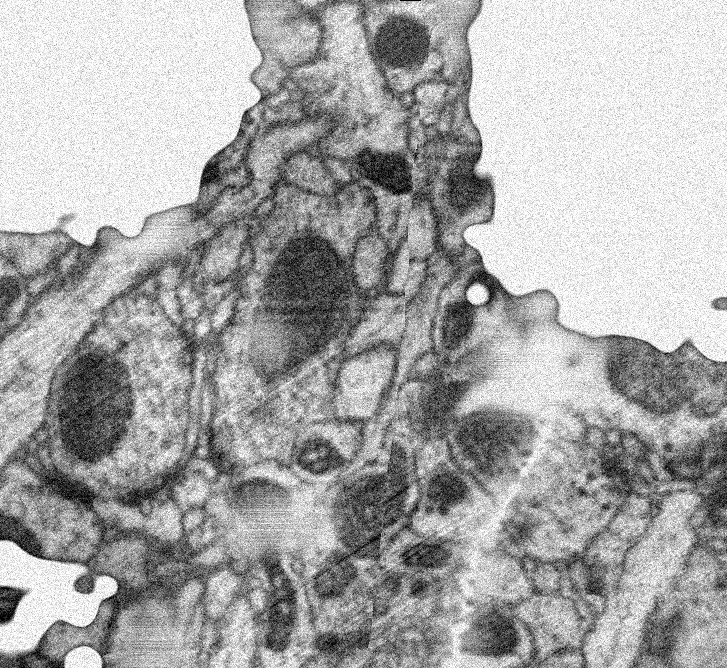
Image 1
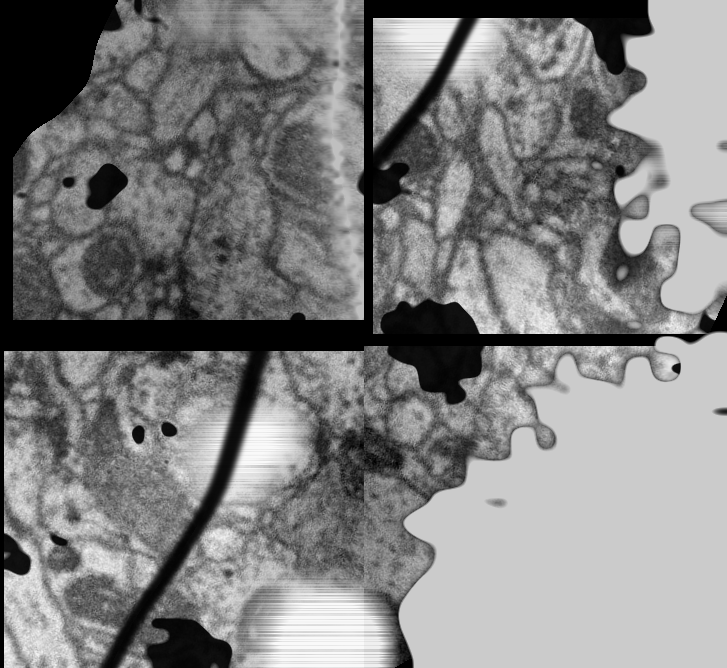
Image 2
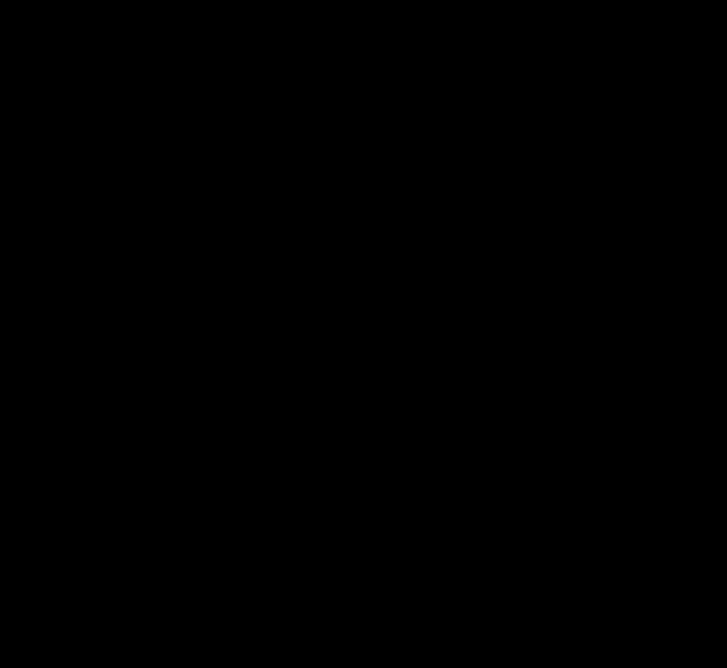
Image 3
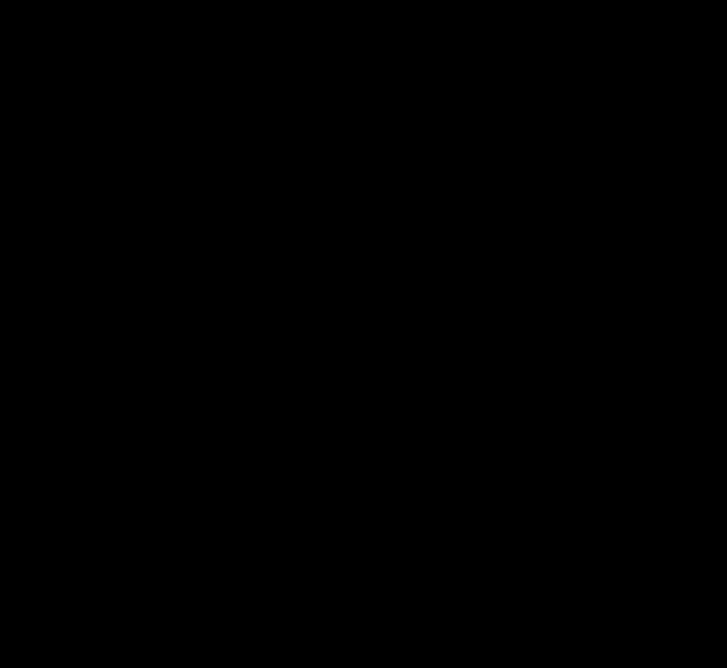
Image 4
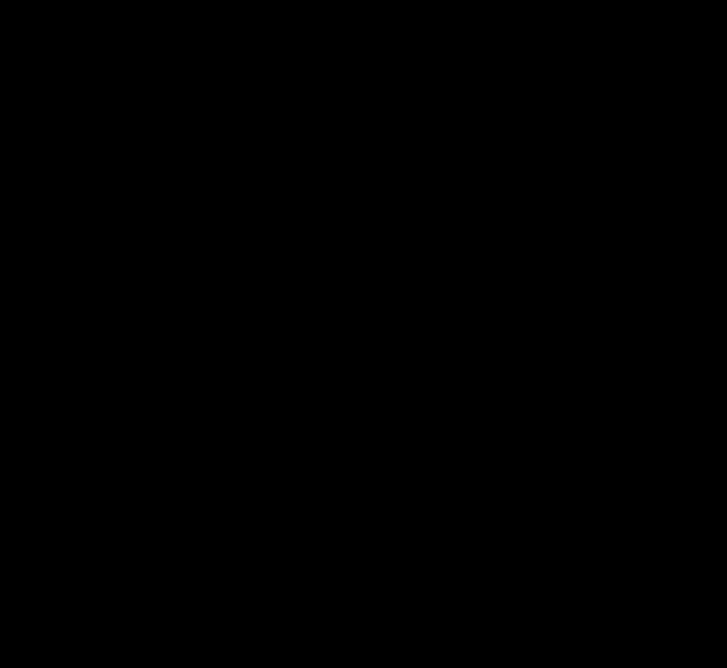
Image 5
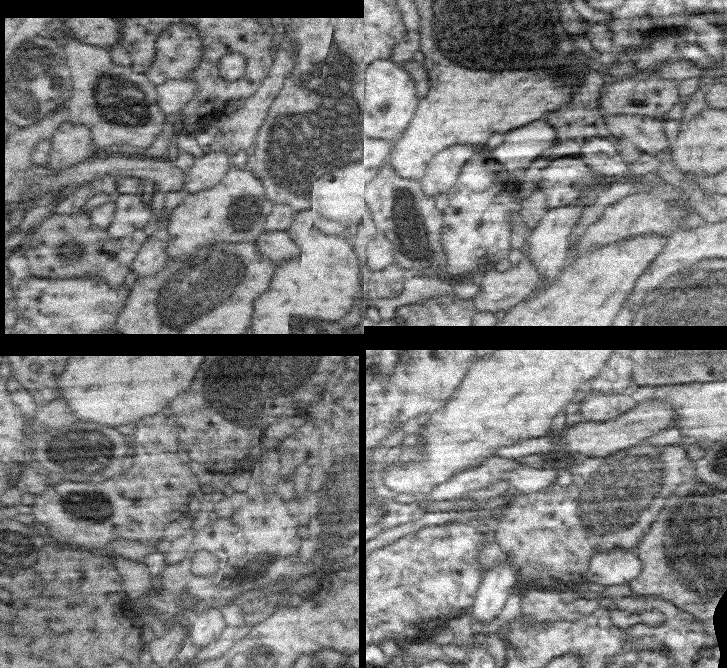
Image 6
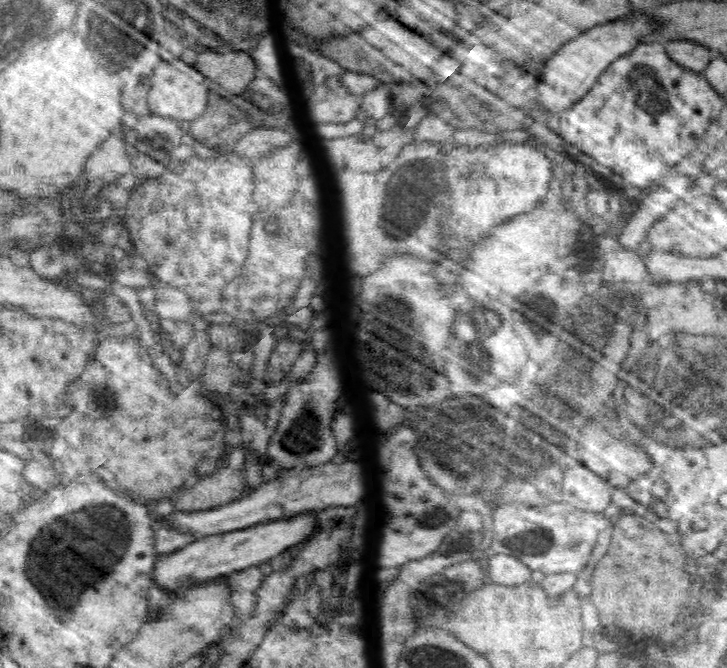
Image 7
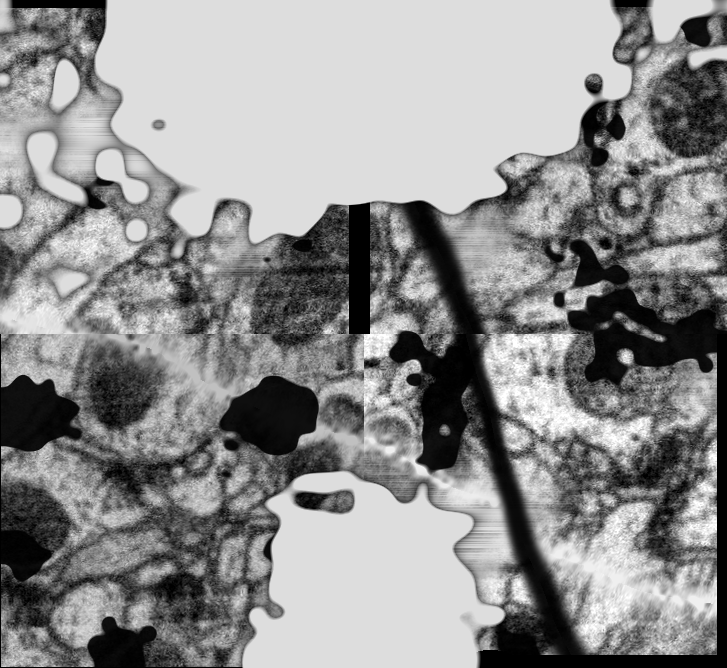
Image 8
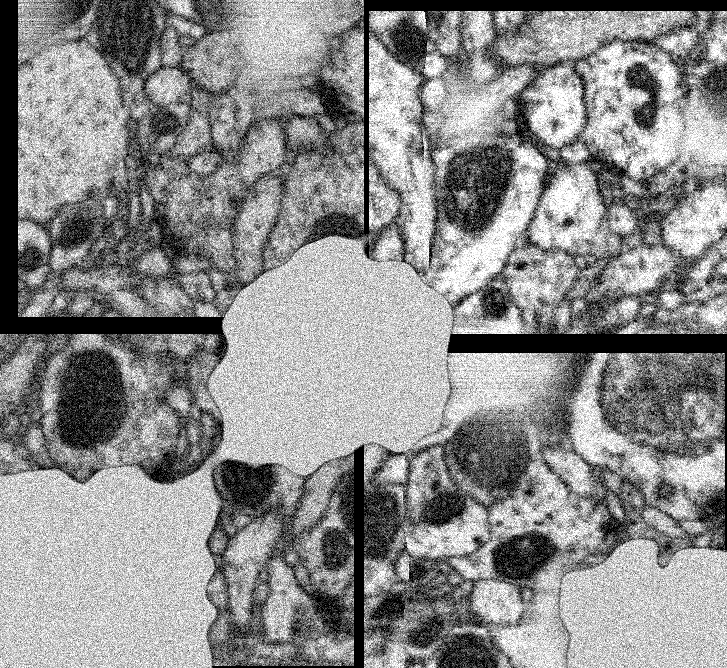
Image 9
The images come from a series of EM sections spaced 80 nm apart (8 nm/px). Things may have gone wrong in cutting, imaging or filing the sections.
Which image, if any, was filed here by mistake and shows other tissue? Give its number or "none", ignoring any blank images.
6

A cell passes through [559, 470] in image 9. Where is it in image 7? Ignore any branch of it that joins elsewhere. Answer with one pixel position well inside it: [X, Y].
[582, 489]

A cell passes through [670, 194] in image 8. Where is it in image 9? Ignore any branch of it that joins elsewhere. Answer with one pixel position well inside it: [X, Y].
[701, 220]

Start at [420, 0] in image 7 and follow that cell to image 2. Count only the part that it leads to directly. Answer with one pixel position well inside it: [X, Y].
[143, 75]

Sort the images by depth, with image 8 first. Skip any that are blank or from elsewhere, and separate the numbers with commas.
8, 1, 9, 2, 7

